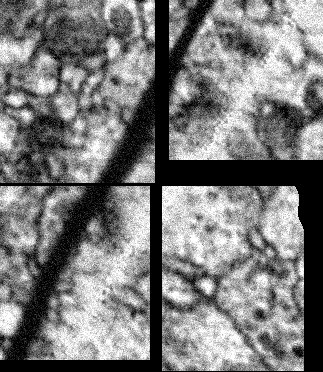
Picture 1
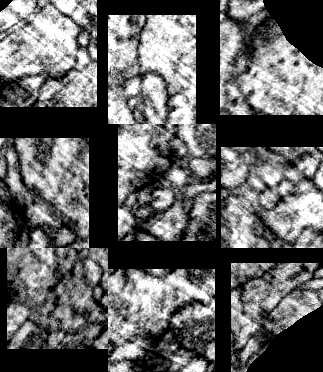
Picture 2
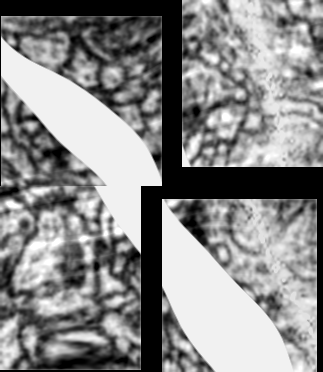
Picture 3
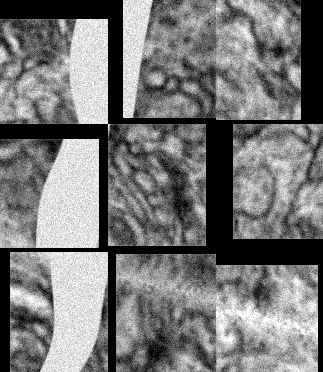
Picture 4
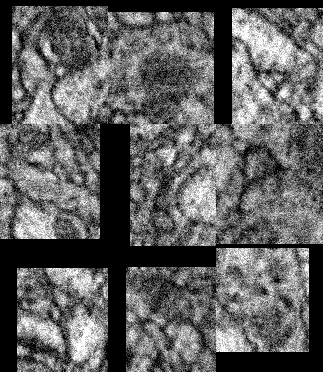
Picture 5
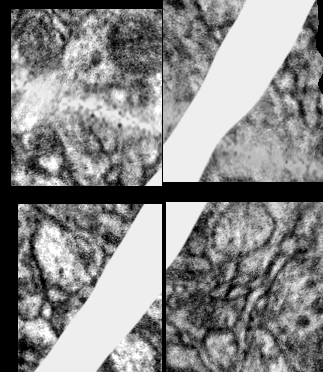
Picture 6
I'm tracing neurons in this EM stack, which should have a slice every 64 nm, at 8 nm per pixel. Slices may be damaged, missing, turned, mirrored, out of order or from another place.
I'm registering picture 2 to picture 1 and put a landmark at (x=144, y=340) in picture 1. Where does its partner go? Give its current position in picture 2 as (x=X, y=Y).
(x=263, y=66)

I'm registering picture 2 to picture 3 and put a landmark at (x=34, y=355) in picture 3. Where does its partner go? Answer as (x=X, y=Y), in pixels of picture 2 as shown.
(x=279, y=177)

